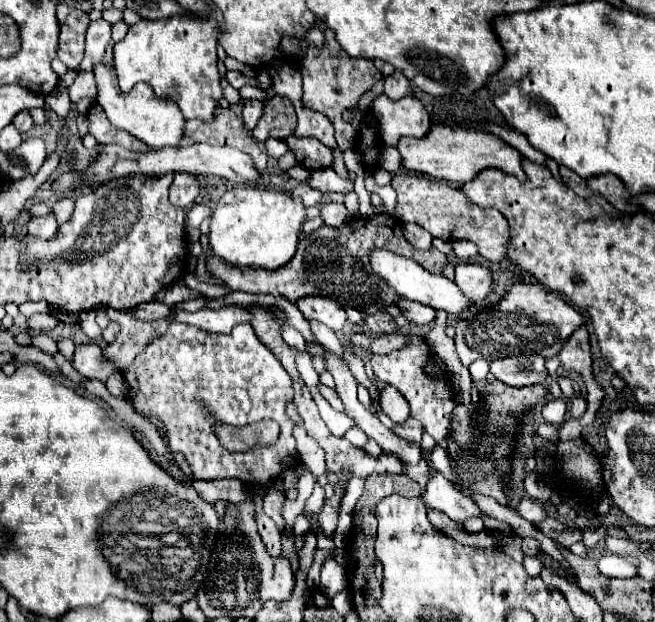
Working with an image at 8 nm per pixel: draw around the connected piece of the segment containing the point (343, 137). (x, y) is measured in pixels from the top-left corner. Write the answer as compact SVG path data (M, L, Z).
M316 20L314 26L324 32L324 46L322 48L308 46L306 54L304 54L302 62L300 62L300 72L302 72L302 80L304 80L302 104L306 108L310 108L310 110L316 110L316 112L324 114L336 128L336 140L340 144L340 148L350 150L350 148L354 148L354 140L356 140L358 132L342 118L342 114L346 110L358 108L360 96L364 92L368 92L382 78L382 72L374 66L372 60L348 56L340 48L334 30L330 30L322 20Z

